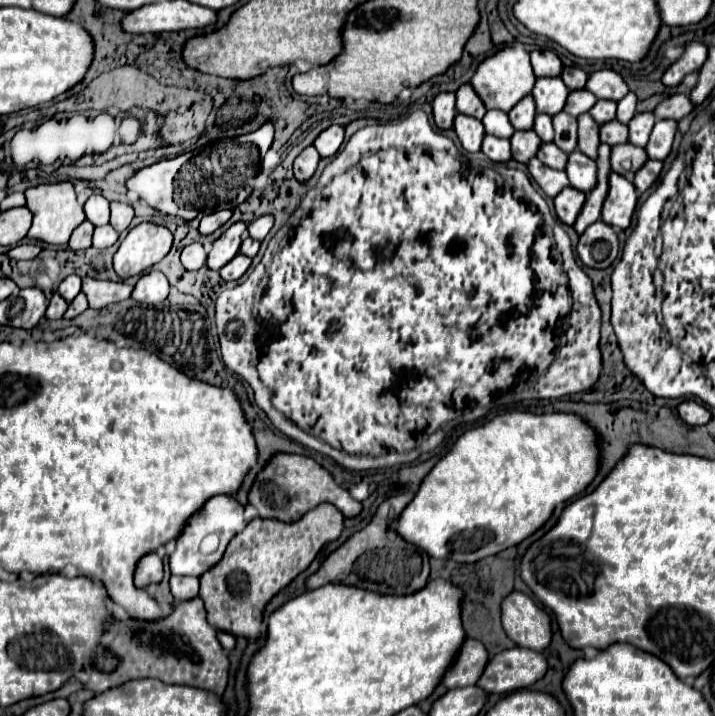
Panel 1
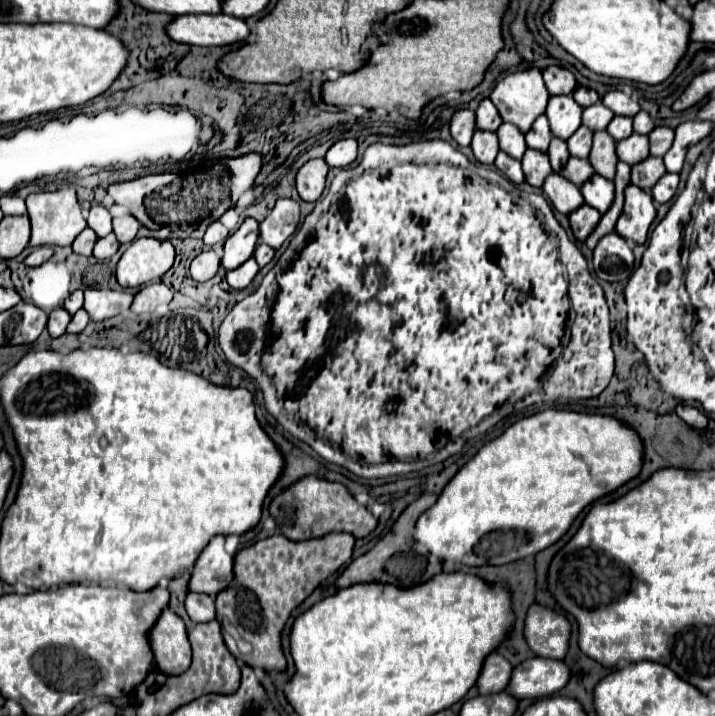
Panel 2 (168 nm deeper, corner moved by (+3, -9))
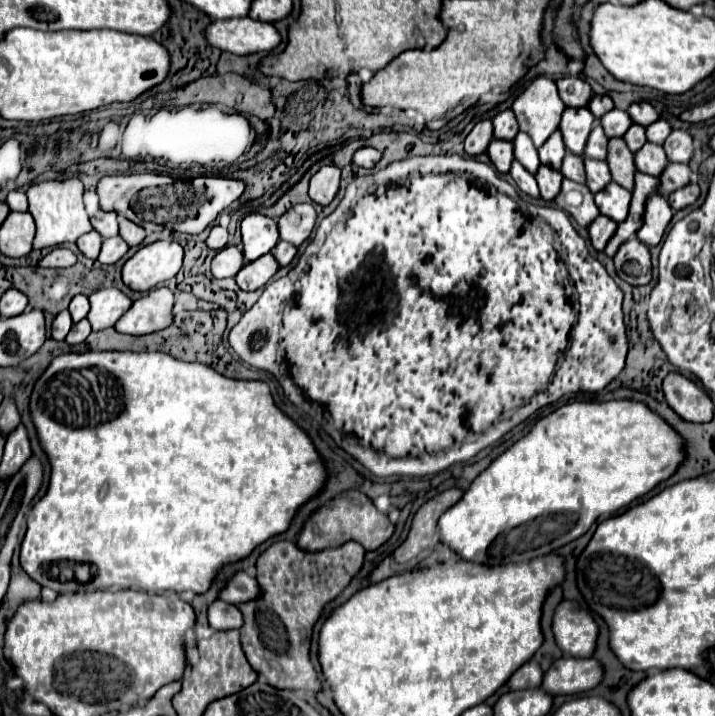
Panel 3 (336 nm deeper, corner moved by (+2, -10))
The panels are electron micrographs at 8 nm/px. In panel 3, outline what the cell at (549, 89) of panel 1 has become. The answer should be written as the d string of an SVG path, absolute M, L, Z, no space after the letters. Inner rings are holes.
M586 107L582 109L566 109L566 115L562 115L562 135L564 135L564 143L568 147L570 153L574 155L584 155L584 147L588 141L588 135L592 131L592 123L594 123L594 115L590 115L590 111Z

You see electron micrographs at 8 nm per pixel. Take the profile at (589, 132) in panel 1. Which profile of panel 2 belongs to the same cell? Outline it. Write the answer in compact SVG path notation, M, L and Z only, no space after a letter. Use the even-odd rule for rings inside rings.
M605 130L593 132L589 162L591 162L593 170L597 174L601 174L603 178L607 178L607 180L613 180L613 176L615 176L617 156L613 154L613 144L615 144L615 140L609 138L609 134Z

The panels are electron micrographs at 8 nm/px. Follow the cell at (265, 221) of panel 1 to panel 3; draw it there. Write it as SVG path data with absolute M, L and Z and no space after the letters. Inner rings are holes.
M300 203L298 207L292 207L278 219L278 229L282 231L282 241L290 241L294 245L302 245L310 239L314 227L316 227L318 213L312 205Z

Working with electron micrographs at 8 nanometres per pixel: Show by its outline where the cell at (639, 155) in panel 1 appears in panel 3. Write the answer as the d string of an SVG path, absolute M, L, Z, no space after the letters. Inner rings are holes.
M670 163L670 167L666 167L666 171L660 175L660 191L662 193L672 193L680 187L686 187L690 183L690 167L686 163Z

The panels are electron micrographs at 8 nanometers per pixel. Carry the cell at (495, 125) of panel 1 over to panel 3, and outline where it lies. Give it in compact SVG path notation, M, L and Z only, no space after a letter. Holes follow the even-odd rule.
M522 131L518 135L518 139L514 139L514 155L526 167L526 171L530 171L532 175L536 175L536 171L540 167L538 149L534 147L532 139L526 133L522 133Z

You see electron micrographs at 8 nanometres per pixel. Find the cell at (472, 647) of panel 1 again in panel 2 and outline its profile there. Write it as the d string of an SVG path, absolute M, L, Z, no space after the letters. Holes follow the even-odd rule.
M489 654L483 662L483 668L479 672L479 678L475 682L479 694L493 694L501 692L505 682L509 682L509 670L513 666L499 654Z

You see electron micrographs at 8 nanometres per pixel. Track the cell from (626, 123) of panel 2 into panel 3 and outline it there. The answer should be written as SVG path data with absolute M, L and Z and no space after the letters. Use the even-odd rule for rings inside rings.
M636 123L630 127L630 131L624 135L624 141L628 143L630 151L638 151L644 143L646 143L646 129L644 127L638 127Z

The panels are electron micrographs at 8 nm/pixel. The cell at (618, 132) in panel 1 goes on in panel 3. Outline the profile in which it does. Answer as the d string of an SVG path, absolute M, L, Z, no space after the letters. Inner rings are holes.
M646 143L646 147L636 151L636 167L642 173L658 177L658 175L662 175L666 165L668 165L666 151L654 143Z

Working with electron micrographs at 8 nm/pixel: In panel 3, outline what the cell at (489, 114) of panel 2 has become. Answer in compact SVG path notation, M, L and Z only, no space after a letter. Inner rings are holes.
M508 109L508 111L502 111L498 113L494 119L494 137L496 139L504 139L504 141L514 141L514 137L518 135L520 127L518 127L518 121L514 117L514 113Z

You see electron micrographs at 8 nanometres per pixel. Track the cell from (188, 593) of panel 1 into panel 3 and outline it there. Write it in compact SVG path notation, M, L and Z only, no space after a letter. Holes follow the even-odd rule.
M216 601L216 603L210 605L208 621L210 621L210 627L214 627L216 631L240 629L244 625L242 611L236 605L230 605L230 603L224 603L224 601Z

